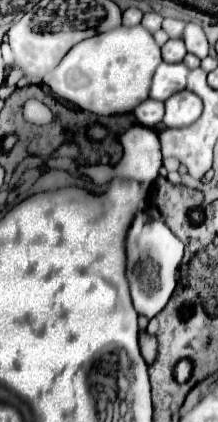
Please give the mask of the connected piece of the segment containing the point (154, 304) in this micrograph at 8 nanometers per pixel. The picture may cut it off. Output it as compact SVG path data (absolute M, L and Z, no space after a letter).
M140 212L126 234L126 278L130 282L130 296L138 314L154 318L170 300L176 288L176 270L182 260L184 244L170 232L162 220Z

